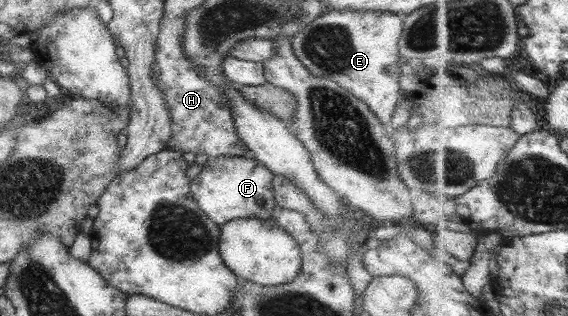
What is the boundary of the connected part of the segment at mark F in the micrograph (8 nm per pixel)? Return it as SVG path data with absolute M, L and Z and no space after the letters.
M222 156L207 160L200 173L189 180L189 193L202 214L214 224L224 224L235 218L269 219L275 205L271 191L273 174L250 156Z

